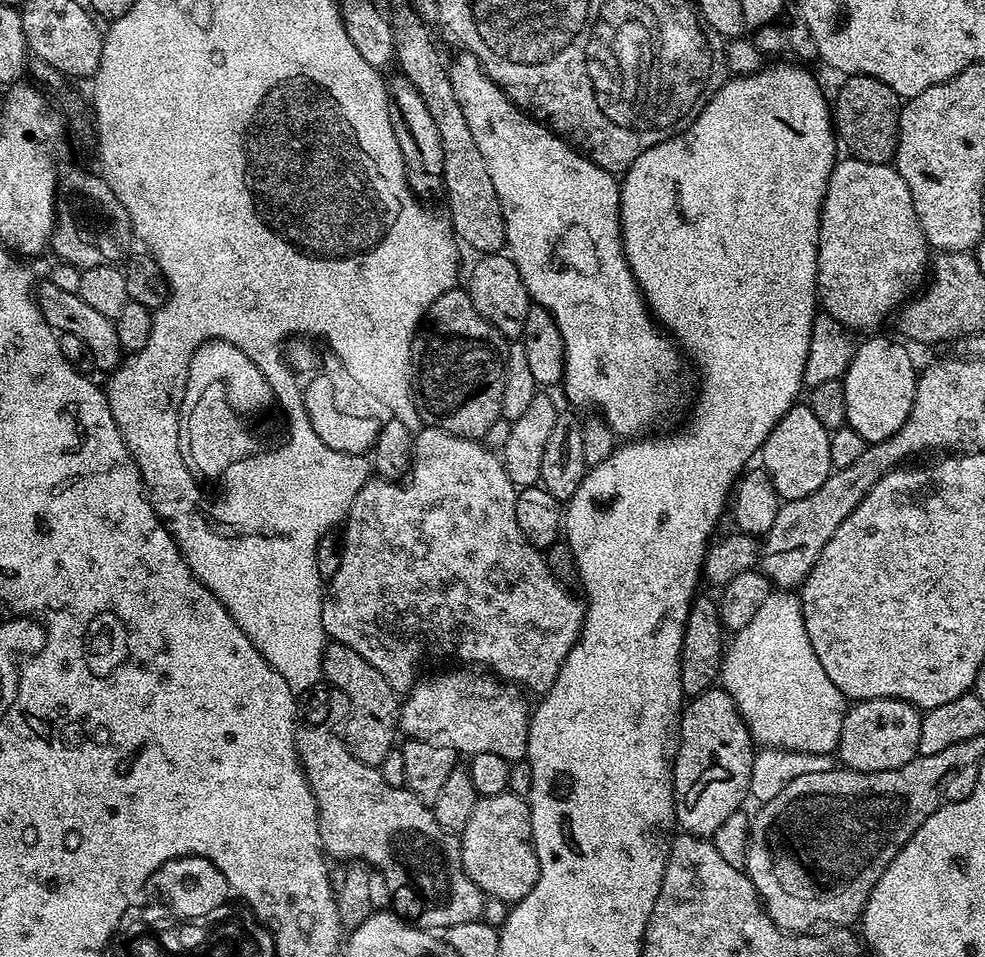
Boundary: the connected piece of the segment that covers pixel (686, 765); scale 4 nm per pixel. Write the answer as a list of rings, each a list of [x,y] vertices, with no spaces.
[[[713,686],[702,694],[691,697],[683,705],[680,714],[680,730],[676,755],[672,765],[672,794],[676,797],[676,823],[681,833],[690,836],[711,838],[730,818],[730,814],[745,807],[744,799],[749,799],[748,783],[750,782],[754,741],[748,733],[748,723],[740,717],[734,698],[724,691],[723,687]]]

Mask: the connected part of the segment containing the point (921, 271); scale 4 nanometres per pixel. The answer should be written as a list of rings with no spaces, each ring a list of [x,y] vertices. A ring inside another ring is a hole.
[[[841,159],[830,174],[824,209],[820,212],[816,294],[819,307],[827,315],[838,318],[838,322],[851,328],[853,333],[872,334],[921,287],[930,268],[930,245],[916,220],[910,190],[895,167],[847,159]]]

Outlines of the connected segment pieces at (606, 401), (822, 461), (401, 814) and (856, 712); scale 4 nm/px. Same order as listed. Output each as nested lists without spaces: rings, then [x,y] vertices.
[[[461,51],[456,61],[451,61],[452,85],[454,86],[454,98],[458,98],[458,106],[462,106],[462,115],[466,117],[466,123],[470,125],[470,134],[478,146],[478,151],[486,161],[486,170],[490,170],[490,182],[494,182],[494,194],[498,194],[498,202],[502,206],[504,225],[506,226],[506,252],[517,264],[518,273],[521,274],[522,282],[535,303],[541,304],[558,322],[558,330],[562,334],[564,343],[564,377],[562,389],[568,395],[568,400],[577,409],[592,408],[604,421],[612,427],[612,431],[620,438],[640,438],[651,433],[656,423],[663,416],[676,412],[684,404],[684,360],[681,349],[671,335],[654,319],[649,306],[644,301],[644,294],[636,284],[634,274],[628,265],[628,257],[624,254],[624,237],[620,235],[620,184],[613,173],[608,172],[602,166],[598,166],[593,160],[576,151],[568,141],[556,135],[551,128],[539,120],[532,119],[527,112],[520,111],[513,104],[512,99],[498,87],[474,58],[472,52]]]
[[[804,402],[793,404],[778,426],[774,426],[764,443],[763,456],[762,467],[770,474],[781,501],[814,494],[814,490],[818,490],[818,486],[822,486],[822,482],[826,482],[828,475],[834,471],[830,460],[830,430],[822,426],[814,410]]]
[[[317,686],[310,691],[303,693],[302,699],[298,704],[298,723],[296,726],[296,752],[300,756],[300,762],[304,769],[304,775],[308,777],[308,785],[316,799],[316,809],[318,810],[318,826],[320,827],[320,844],[323,846],[325,853],[333,861],[347,862],[350,860],[362,860],[365,864],[373,869],[381,871],[382,874],[388,877],[391,883],[392,904],[395,911],[401,917],[410,918],[411,923],[418,928],[427,928],[429,930],[447,930],[458,926],[462,922],[470,922],[471,920],[480,919],[482,914],[482,906],[486,899],[484,891],[471,880],[466,874],[466,870],[462,866],[462,858],[460,857],[460,842],[459,839],[451,832],[445,832],[442,826],[438,826],[438,822],[434,818],[431,807],[408,791],[407,787],[395,788],[386,782],[386,778],[382,778],[379,767],[364,764],[351,750],[348,749],[347,743],[342,739],[341,733],[332,729],[332,724],[339,725],[341,721],[349,715],[350,705],[346,694],[342,694],[342,690],[331,686]]]
[[[874,698],[853,703],[844,715],[842,734],[838,749],[838,760],[845,768],[856,772],[881,772],[882,770],[899,770],[906,766],[918,754],[918,738],[922,734],[921,709],[907,704],[905,700],[894,698]]]

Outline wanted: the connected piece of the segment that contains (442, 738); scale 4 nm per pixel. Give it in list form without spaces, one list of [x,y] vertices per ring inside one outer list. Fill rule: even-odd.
[[[464,671],[468,672],[452,672],[449,676],[436,676],[433,680],[422,681],[421,679],[413,683],[400,705],[399,731],[405,737],[413,740],[441,744],[457,754],[465,752],[465,757],[468,758],[485,752],[486,754],[498,754],[498,758],[509,762],[525,759],[528,755],[528,722],[530,719],[530,704],[524,701],[525,693],[491,675],[488,675],[489,677],[475,676],[472,673],[475,671]]]

